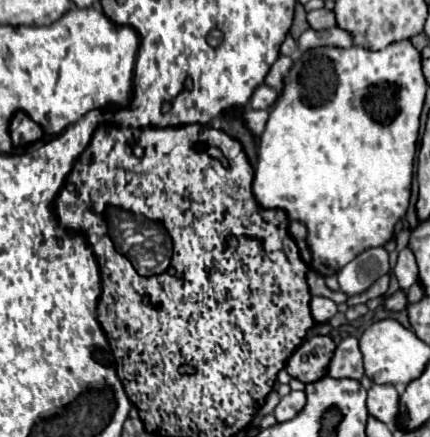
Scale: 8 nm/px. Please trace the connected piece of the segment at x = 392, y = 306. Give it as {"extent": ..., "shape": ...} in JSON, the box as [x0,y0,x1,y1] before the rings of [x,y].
{"extent":[385,289,407,311],"shape":[[[399,289],[397,293],[393,293],[393,295],[385,301],[385,309],[387,309],[387,311],[401,311],[401,309],[405,309],[405,305],[407,305],[407,295],[405,295],[403,289]]]}

